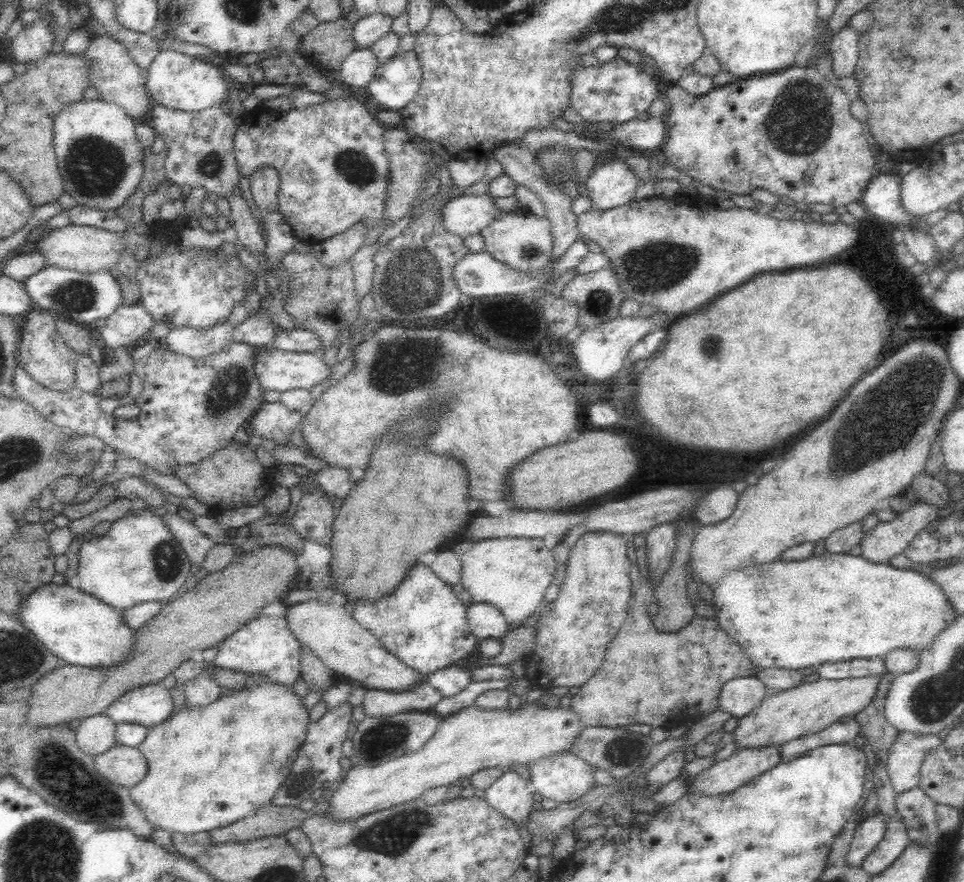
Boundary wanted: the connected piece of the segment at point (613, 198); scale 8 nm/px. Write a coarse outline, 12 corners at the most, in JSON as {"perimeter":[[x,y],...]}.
{"perimeter":[[625,159],[595,164],[585,182],[592,207],[635,199],[639,177]]}

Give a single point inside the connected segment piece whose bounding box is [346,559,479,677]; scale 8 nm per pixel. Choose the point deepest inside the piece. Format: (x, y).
(422, 622)

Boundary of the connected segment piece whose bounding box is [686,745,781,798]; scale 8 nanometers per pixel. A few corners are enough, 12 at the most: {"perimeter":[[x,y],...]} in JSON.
{"perimeter":[[778,746],[736,749],[686,780],[686,794],[736,792],[781,764]]}

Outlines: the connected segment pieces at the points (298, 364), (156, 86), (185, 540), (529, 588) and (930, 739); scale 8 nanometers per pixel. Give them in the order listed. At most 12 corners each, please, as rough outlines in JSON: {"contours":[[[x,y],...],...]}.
{"contours":[[[261,348],[252,371],[262,390],[310,389],[330,376],[311,352]],[[172,50],[148,69],[151,102],[184,112],[230,96],[219,67]],[[178,513],[163,519],[188,556],[202,568],[215,545]],[[541,538],[459,550],[460,584],[510,626],[536,616],[556,561]],[[899,732],[887,757],[895,793],[919,786],[936,734]]]}

